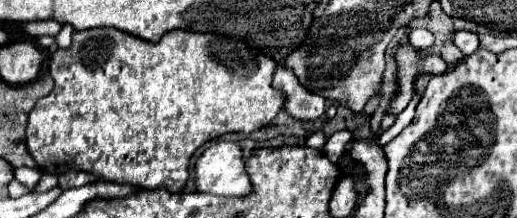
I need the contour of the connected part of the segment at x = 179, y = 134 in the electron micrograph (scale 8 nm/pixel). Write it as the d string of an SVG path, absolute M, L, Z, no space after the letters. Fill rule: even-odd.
M87 29L87 31L75 31L73 33L73 45L69 49L57 49L51 57L49 63L49 73L55 81L55 87L49 95L41 97L35 107L29 113L29 125L27 125L27 149L33 155L33 159L37 161L37 165L41 167L41 171L45 173L53 173L53 175L61 175L67 171L87 171L93 173L99 179L105 181L113 181L113 183L129 183L129 185L139 185L143 189L157 189L157 187L165 187L173 193L179 193L189 177L189 159L191 155L207 141L217 139L225 133L253 133L257 129L261 129L263 125L267 125L285 105L285 95L281 95L277 89L273 89L271 79L275 73L277 63L257 51L251 51L247 45L243 45L241 41L223 37L223 35L199 35L199 33L191 33L191 31L169 31L163 35L163 39L159 43L149 43L145 39L137 39L135 35L129 35L125 31L119 29Z

